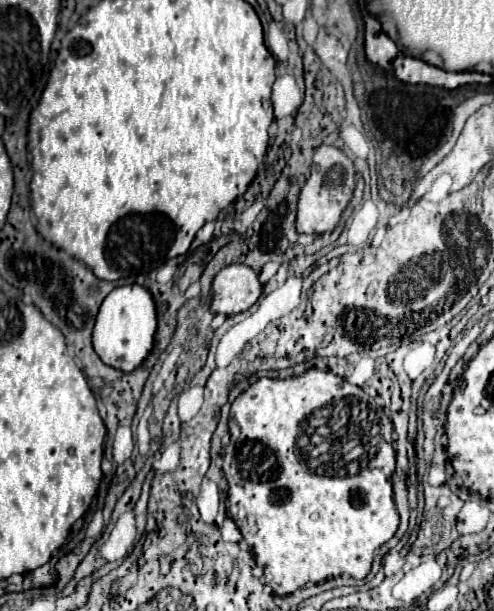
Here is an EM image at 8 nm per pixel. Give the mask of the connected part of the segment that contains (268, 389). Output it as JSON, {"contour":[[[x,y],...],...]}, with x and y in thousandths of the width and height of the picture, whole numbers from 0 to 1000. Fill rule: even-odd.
{"contour":[[[632,601],[619,610],[583,620],[526,617],[470,656],[462,682],[466,725],[453,732],[449,764],[462,787],[462,840],[482,859],[498,889],[510,895],[518,925],[534,931],[534,951],[555,964],[559,974],[583,974],[623,951],[644,954],[692,938],[704,938],[717,948],[737,948],[749,938],[757,902],[806,866],[810,846],[794,807],[798,732],[785,709],[777,709],[794,705],[794,689],[781,679],[769,679],[757,663],[749,669],[745,660],[737,660],[737,666],[729,673],[721,669],[713,686],[700,692],[704,705],[696,715],[684,715],[688,709],[672,709],[668,702],[664,715],[672,712],[672,722],[660,725],[660,715],[652,712],[652,725],[640,725],[632,722],[632,712],[648,712],[648,705],[640,699],[615,702],[615,692],[628,689],[623,682],[640,669],[713,646],[709,637],[729,633],[709,630],[700,620],[668,607]],[[753,712],[769,712],[765,725],[725,722]]]}

